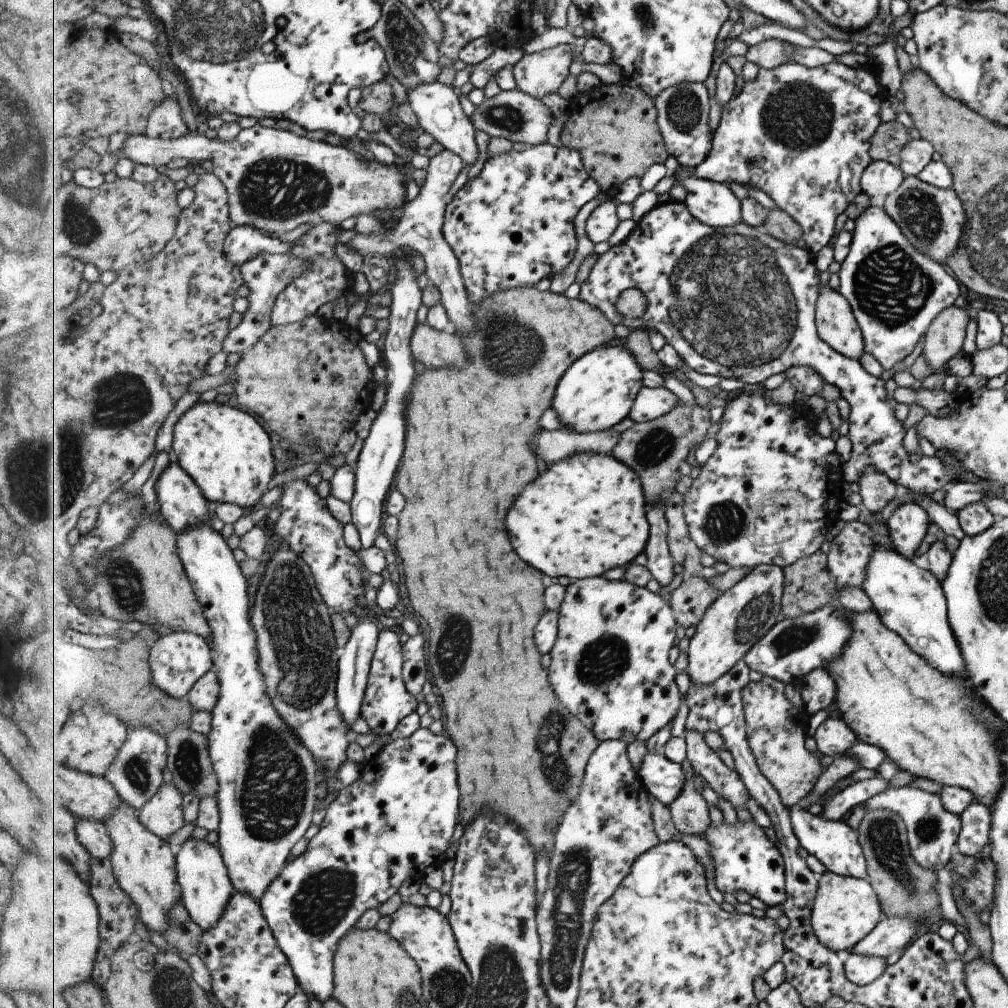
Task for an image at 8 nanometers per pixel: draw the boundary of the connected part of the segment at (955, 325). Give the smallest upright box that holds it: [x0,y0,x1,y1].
[921,305,969,373]

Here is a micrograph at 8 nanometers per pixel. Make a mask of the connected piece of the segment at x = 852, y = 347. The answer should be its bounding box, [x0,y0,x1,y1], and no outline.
[815,286,866,361]

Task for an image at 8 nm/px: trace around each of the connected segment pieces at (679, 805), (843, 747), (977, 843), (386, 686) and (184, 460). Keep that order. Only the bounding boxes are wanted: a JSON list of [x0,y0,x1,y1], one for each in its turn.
[[669,762,712,836],[814,717,856,758],[955,801,991,857],[363,630,420,736],[173,402,282,511]]

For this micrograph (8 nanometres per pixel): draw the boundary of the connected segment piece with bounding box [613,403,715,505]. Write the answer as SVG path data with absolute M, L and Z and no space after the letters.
M680 403L668 415L651 422L638 423L623 432L613 456L628 464L643 478L648 504L658 505L662 500L667 505L674 497L676 486L683 476L680 472L682 464L690 458L688 455L692 454L692 450L708 438L715 424L710 411L706 407Z

